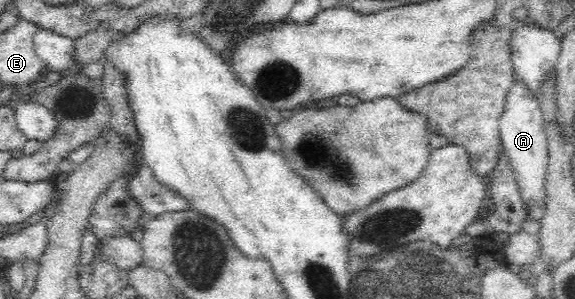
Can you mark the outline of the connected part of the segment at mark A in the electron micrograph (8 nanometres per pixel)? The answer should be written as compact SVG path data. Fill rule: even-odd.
M515 79L515 83L509 90L505 111L500 117L499 132L504 155L508 157L508 162L523 203L531 207L543 207L545 205L545 197L547 197L545 179L547 179L546 173L549 159L548 134L544 127L544 113L541 111L539 102L530 96L527 88L517 79Z

